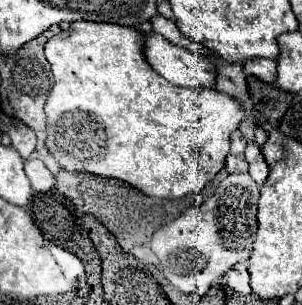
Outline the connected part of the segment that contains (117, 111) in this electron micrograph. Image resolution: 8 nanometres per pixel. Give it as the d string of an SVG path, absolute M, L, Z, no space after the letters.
M73 22L69 30L59 32L57 36L53 36L47 46L45 46L45 56L47 62L51 64L53 70L53 78L55 78L55 86L47 98L45 104L45 112L49 118L49 126L47 126L47 146L49 152L55 156L55 160L59 162L61 168L71 170L71 172L91 172L91 174L99 174L99 176L109 176L109 178L119 178L129 182L131 186L139 188L141 192L145 192L147 196L155 196L155 198L181 198L187 194L200 192L207 182L211 182L215 178L215 174L223 168L225 158L229 154L229 146L231 146L231 132L235 132L241 124L241 120L245 118L253 118L256 127L256 142L263 145L268 138L268 134L259 126L259 110L255 108L245 108L241 102L233 100L231 96L213 90L213 88L203 88L203 90L187 90L187 88L179 88L167 80L161 78L161 74L157 74L149 62L145 60L143 54L143 34L135 28L129 26L119 26L119 24L99 24L99 22Z

